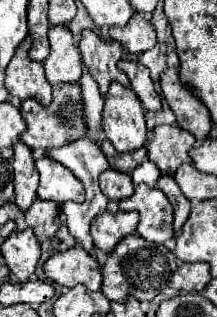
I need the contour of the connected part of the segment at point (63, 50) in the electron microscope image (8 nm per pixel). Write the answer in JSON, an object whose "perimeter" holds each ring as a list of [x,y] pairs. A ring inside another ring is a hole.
{"perimeter":[[[64,25],[50,27],[48,41],[50,41],[50,55],[44,61],[48,83],[50,85],[56,85],[58,81],[78,83],[82,75],[82,55],[68,27]]]}

